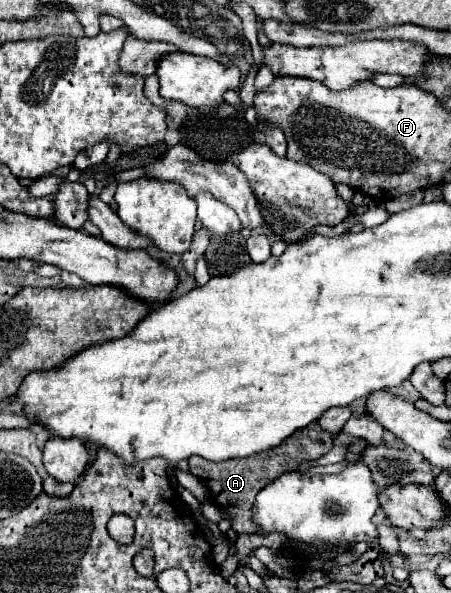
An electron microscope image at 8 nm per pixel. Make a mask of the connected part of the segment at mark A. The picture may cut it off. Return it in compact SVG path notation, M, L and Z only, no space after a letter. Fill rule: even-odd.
M312 422L308 428L300 428L300 432L294 432L288 440L284 440L284 444L280 444L280 448L272 448L268 452L248 456L248 460L226 460L224 464L216 464L216 462L208 462L200 456L192 456L188 462L190 462L190 472L194 476L202 478L202 482L208 486L210 502L216 502L226 512L226 516L234 520L232 522L234 532L252 534L258 528L250 520L250 508L254 504L258 490L264 488L266 484L270 484L280 474L296 470L296 466L300 462L316 460L316 458L324 456L326 452L332 450L332 446L334 446L332 434L324 432L316 422Z

